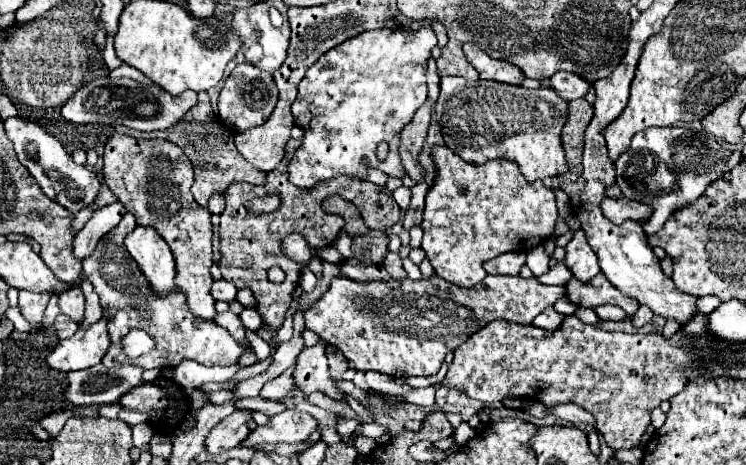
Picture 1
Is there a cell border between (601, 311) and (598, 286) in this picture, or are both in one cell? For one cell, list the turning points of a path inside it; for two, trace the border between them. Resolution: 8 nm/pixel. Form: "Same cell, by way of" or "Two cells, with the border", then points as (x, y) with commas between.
Two cells, with the border (593, 309), (602, 304), (613, 304), (622, 308), (627, 314), (628, 319)

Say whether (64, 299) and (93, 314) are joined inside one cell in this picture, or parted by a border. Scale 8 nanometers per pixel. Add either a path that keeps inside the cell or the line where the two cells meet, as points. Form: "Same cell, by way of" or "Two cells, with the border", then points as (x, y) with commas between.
Two cells, with the border (78, 284), (85, 296), (84, 319), (79, 323)

